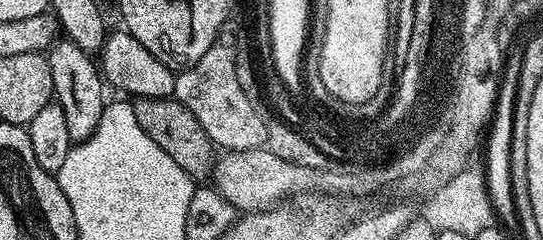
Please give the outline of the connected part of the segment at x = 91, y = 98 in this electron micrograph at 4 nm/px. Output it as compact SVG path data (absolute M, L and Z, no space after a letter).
M62 38L50 49L46 61L52 70L54 100L64 110L64 118L68 122L68 138L72 142L89 139L96 126L100 126L100 114L108 103L107 97L102 97L104 80L95 57L80 50L80 46L70 40Z

